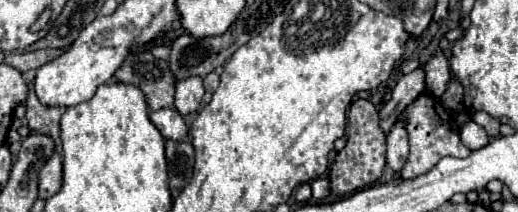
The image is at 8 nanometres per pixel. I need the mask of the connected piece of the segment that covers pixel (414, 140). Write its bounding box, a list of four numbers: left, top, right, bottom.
[397,94,471,178]

